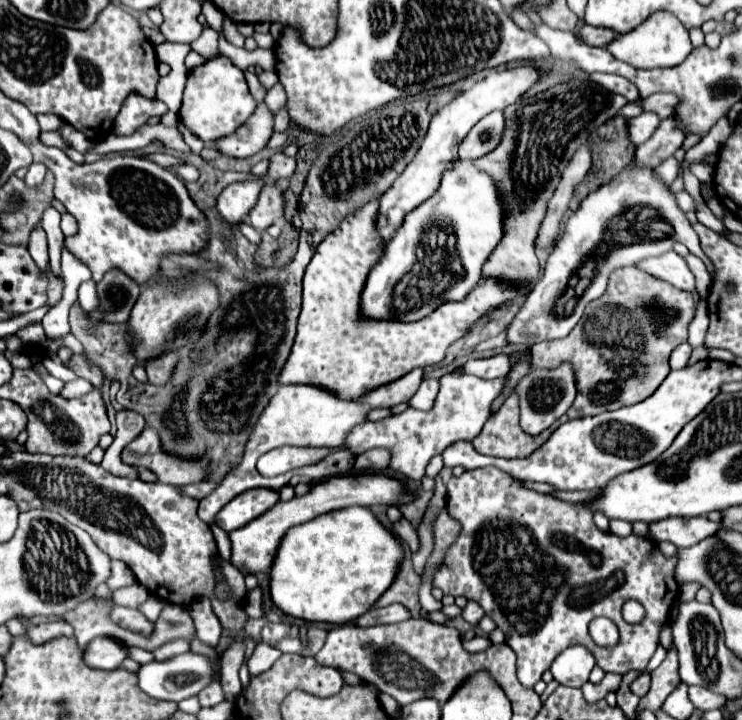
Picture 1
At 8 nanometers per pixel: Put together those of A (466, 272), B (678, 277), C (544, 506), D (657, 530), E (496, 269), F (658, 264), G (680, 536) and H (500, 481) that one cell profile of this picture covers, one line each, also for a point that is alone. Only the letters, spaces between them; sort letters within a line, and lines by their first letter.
A
B F
C H
D G
E

